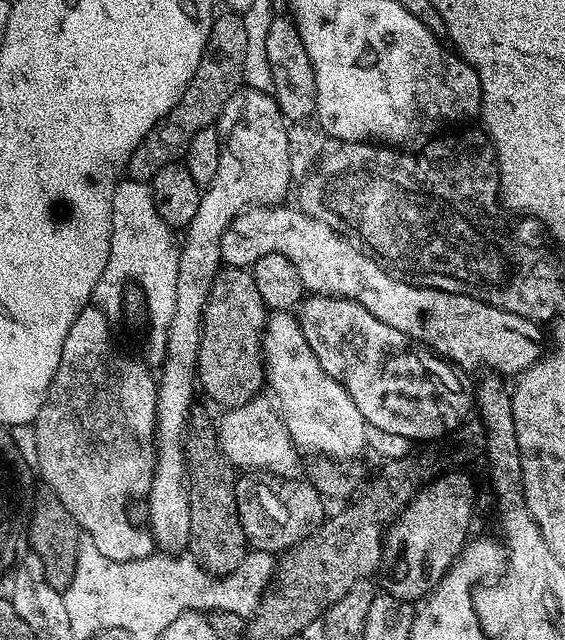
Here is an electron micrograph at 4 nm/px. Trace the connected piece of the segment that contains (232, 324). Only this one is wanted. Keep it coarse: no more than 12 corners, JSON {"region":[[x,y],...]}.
{"region":[[246,268],[214,279],[196,382],[223,411],[263,393],[268,311]]}

